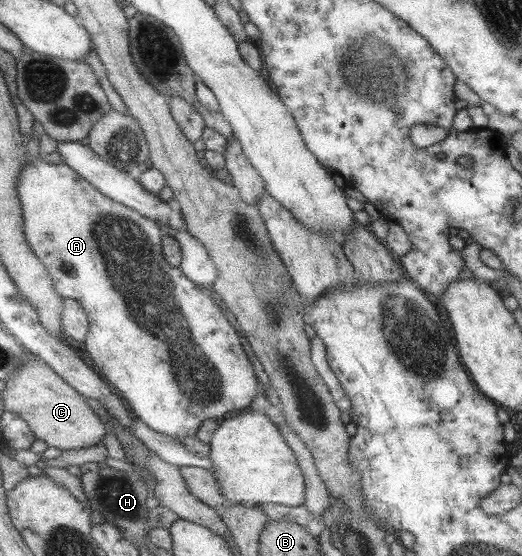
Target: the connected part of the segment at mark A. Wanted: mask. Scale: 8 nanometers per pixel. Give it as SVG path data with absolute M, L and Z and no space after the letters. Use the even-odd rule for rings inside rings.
M33 133L31 137L25 138L27 150L31 155L29 163L24 168L23 175L18 182L18 195L22 203L22 213L24 213L24 233L27 234L28 243L34 253L40 257L40 261L51 271L55 279L57 290L65 297L80 300L87 311L91 331L88 333L86 350L94 361L95 369L116 389L128 403L136 417L144 420L152 429L171 435L185 438L186 436L196 437L200 426L206 419L216 419L224 417L231 411L247 411L251 403L258 394L268 394L269 390L262 387L254 373L254 367L248 359L248 353L242 347L242 341L232 327L232 323L226 319L222 313L220 305L214 301L210 294L210 287L204 287L194 283L183 272L180 266L172 266L166 259L163 251L163 236L165 233L162 227L152 219L140 215L138 211L116 202L114 199L104 195L100 189L96 188L90 181L84 179L75 169L66 164L48 164L42 161L43 153L40 153L40 141ZM134 303L166 303L166 305L134 305Z

